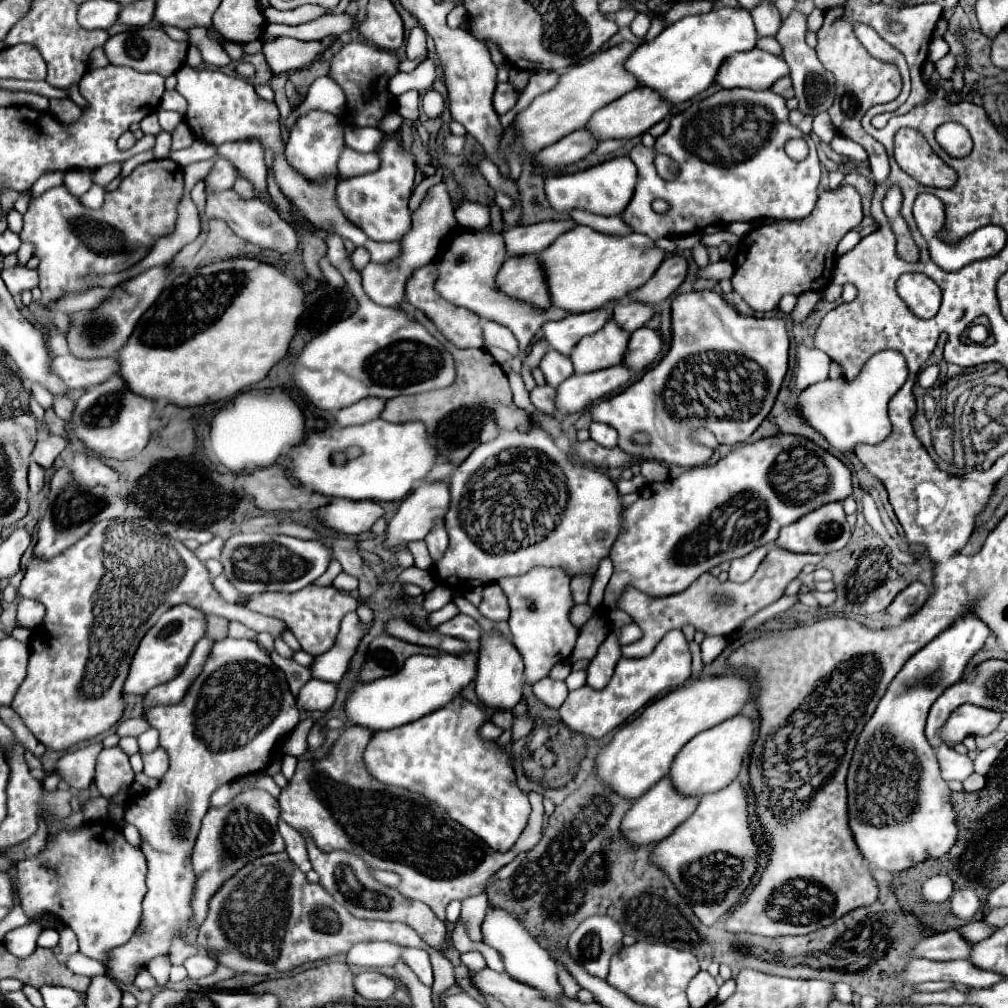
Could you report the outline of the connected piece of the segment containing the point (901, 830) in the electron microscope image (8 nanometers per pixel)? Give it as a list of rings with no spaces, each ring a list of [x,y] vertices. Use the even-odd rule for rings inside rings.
[[[965,615],[963,619],[955,621],[955,625],[951,625],[947,631],[943,631],[939,637],[935,637],[931,643],[927,643],[923,649],[919,649],[915,655],[911,655],[907,663],[901,667],[899,675],[895,675],[895,679],[887,687],[873,717],[867,721],[865,729],[857,739],[857,747],[851,759],[853,767],[849,767],[847,775],[849,825],[863,857],[869,863],[873,863],[877,869],[901,873],[925,859],[943,857],[957,841],[955,811],[949,801],[951,789],[947,787],[947,781],[943,781],[939,773],[935,751],[929,745],[923,731],[931,705],[947,687],[963,679],[969,661],[983,647],[989,633],[991,631],[983,621],[979,621],[973,615]]]

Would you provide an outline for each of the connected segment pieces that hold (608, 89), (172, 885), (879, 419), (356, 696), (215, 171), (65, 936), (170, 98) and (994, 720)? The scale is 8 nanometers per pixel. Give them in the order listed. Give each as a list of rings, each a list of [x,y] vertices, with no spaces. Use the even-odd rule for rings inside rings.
[[[621,43],[607,51],[597,53],[593,59],[583,61],[575,67],[571,67],[565,75],[561,75],[555,89],[539,95],[525,111],[521,111],[515,119],[519,131],[521,131],[521,151],[523,153],[537,153],[565,135],[581,129],[587,125],[591,115],[605,107],[607,103],[619,99],[621,95],[629,93],[631,89],[639,87],[639,81],[625,69],[627,57],[637,49],[637,43]]]
[[[225,637],[217,641],[209,653],[209,659],[203,667],[203,673],[195,679],[185,699],[177,705],[159,705],[145,711],[145,719],[159,731],[159,747],[167,751],[171,765],[165,773],[159,787],[153,791],[145,791],[139,797],[133,797],[124,809],[124,820],[135,825],[143,839],[143,855],[147,859],[146,885],[147,895],[143,899],[143,919],[141,933],[135,933],[127,945],[121,949],[113,949],[109,955],[111,975],[123,983],[131,985],[137,969],[141,969],[149,959],[157,955],[165,955],[171,947],[171,937],[181,933],[181,937],[197,947],[197,931],[191,927],[191,907],[189,901],[193,897],[195,875],[191,867],[191,851],[201,827],[201,819],[209,809],[209,797],[221,785],[235,781],[239,777],[255,775],[265,771],[271,763],[273,749],[285,739],[301,721],[301,711],[295,705],[295,697],[289,691],[285,673],[269,659],[269,655],[249,639],[231,639]],[[235,663],[249,663],[251,667],[229,667]]]
[[[879,351],[861,369],[861,373],[849,383],[847,379],[825,379],[807,387],[799,397],[795,411],[797,415],[825,437],[825,441],[847,455],[853,453],[855,445],[867,443],[877,445],[891,433],[891,421],[887,415],[889,399],[907,381],[907,361],[899,351]]]
[[[473,647],[471,653],[461,655],[451,653],[441,653],[435,657],[413,655],[405,661],[399,673],[357,685],[345,703],[345,713],[353,723],[369,727],[373,731],[407,725],[409,721],[417,721],[419,717],[435,713],[435,709],[447,707],[447,703],[455,701],[463,693],[463,689],[467,689],[469,683],[475,679],[477,673],[475,663],[477,649]]]
[[[219,159],[215,163],[215,167],[209,171],[207,175],[207,187],[209,189],[215,189],[215,191],[223,191],[223,189],[229,189],[233,187],[235,179],[239,177],[237,169],[231,165],[231,161],[227,159]]]
[[[59,925],[61,929],[57,929],[59,931],[59,935],[61,935],[61,941],[59,941],[59,947],[61,947],[61,953],[59,953],[59,963],[61,965],[67,965],[67,957],[71,957],[71,955],[75,955],[79,949],[77,949],[77,937],[75,937],[75,933],[67,927],[67,925]]]
[[[173,89],[173,91],[165,91],[163,93],[163,99],[161,99],[161,109],[167,109],[167,111],[177,111],[181,115],[185,115],[187,111],[187,101]]]
[[[961,705],[953,711],[945,727],[941,729],[943,741],[949,745],[961,743],[967,735],[989,735],[1003,719],[1003,713],[983,709],[977,705]]]

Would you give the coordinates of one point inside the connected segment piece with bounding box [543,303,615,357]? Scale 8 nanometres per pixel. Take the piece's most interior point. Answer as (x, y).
(563, 335)

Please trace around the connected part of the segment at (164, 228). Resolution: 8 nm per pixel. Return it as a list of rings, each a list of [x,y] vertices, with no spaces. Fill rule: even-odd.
[[[153,159],[149,163],[139,165],[129,177],[121,181],[121,185],[105,195],[105,203],[101,209],[93,211],[87,209],[79,203],[77,197],[73,197],[63,185],[49,189],[37,199],[31,199],[27,213],[23,215],[23,231],[21,231],[21,241],[35,243],[35,255],[41,259],[39,263],[39,289],[43,293],[41,305],[49,307],[53,301],[57,301],[65,293],[83,293],[95,287],[95,283],[87,281],[87,277],[95,275],[105,275],[105,273],[115,273],[123,271],[135,263],[139,263],[153,247],[153,241],[157,237],[165,237],[173,233],[175,223],[177,223],[177,205],[183,199],[183,173],[179,179],[179,165],[169,159]]]

